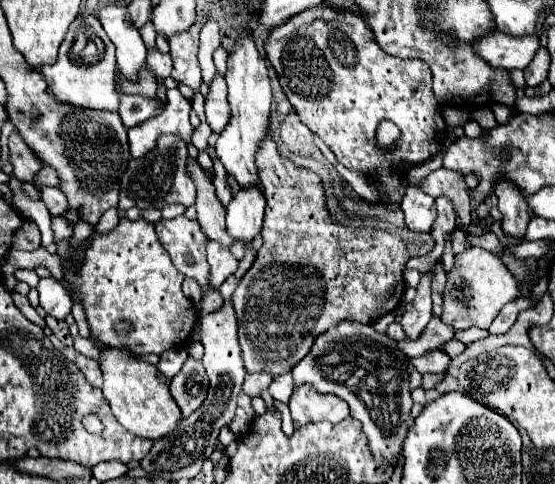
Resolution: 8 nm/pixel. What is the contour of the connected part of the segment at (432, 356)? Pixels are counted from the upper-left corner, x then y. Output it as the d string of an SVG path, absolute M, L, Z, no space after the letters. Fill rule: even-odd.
M441 350L411 359L411 365L419 374L445 374L451 358Z

